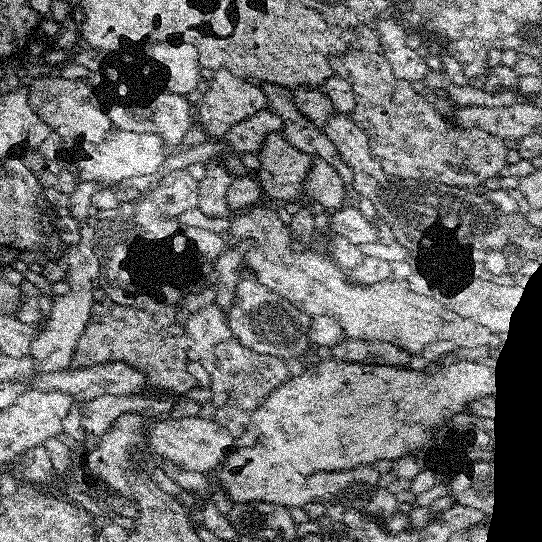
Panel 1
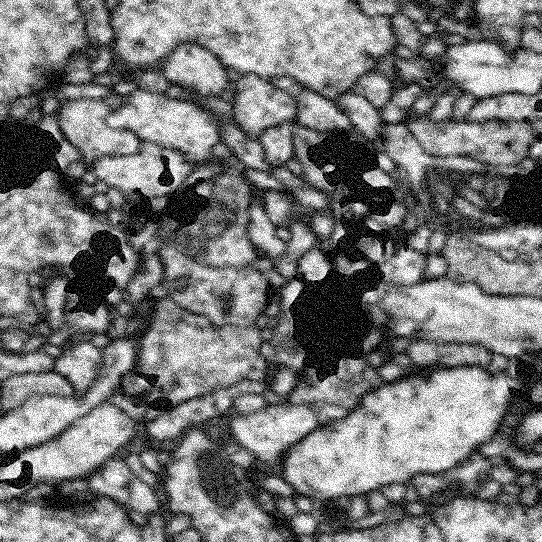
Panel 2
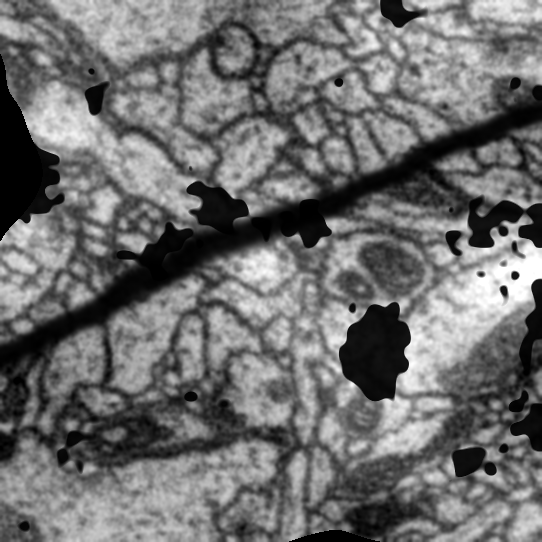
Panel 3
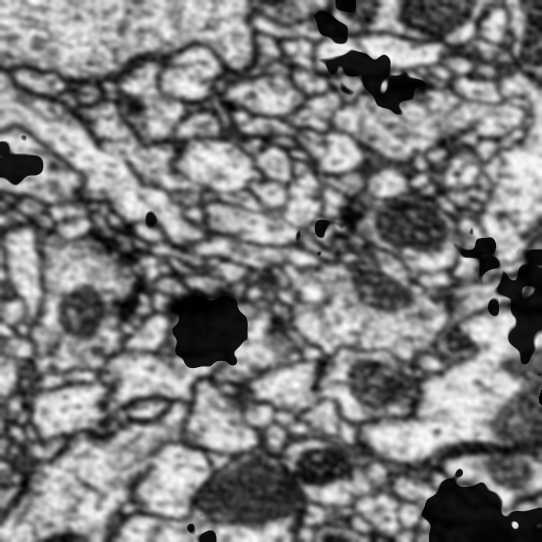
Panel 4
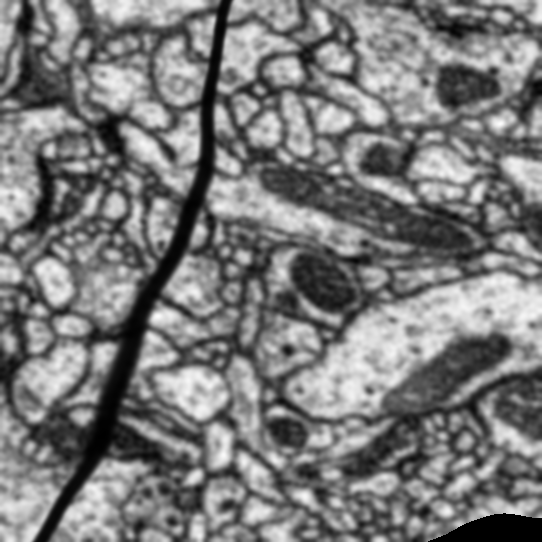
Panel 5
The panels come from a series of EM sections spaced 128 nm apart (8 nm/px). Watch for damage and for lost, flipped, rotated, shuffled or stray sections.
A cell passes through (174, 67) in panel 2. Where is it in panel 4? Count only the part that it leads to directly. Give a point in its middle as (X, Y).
(190, 75)

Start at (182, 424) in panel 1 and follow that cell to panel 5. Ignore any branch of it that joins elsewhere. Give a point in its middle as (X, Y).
(197, 389)

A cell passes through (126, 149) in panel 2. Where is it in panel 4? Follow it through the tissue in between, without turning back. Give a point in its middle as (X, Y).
(119, 141)

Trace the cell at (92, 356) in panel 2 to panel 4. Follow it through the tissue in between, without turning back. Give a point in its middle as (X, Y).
(22, 259)

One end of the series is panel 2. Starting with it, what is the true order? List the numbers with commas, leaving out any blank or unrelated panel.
2, 1, 5, 3, 4

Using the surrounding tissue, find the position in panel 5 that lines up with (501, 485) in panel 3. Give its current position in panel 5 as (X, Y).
(423, 507)

